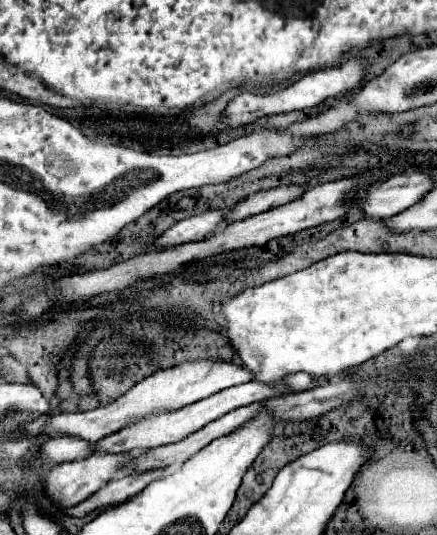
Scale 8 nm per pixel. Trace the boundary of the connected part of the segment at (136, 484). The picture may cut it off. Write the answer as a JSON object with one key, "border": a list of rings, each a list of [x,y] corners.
{"border":[[[157,469],[157,471],[147,471],[147,473],[133,473],[129,477],[123,479],[115,479],[109,481],[103,489],[99,489],[97,493],[93,493],[89,499],[85,499],[83,503],[65,509],[65,515],[71,517],[85,517],[87,513],[95,511],[95,509],[107,509],[111,505],[119,505],[123,501],[129,501],[131,497],[135,497],[137,493],[141,493],[151,481],[159,479],[165,475],[165,469]]]}

